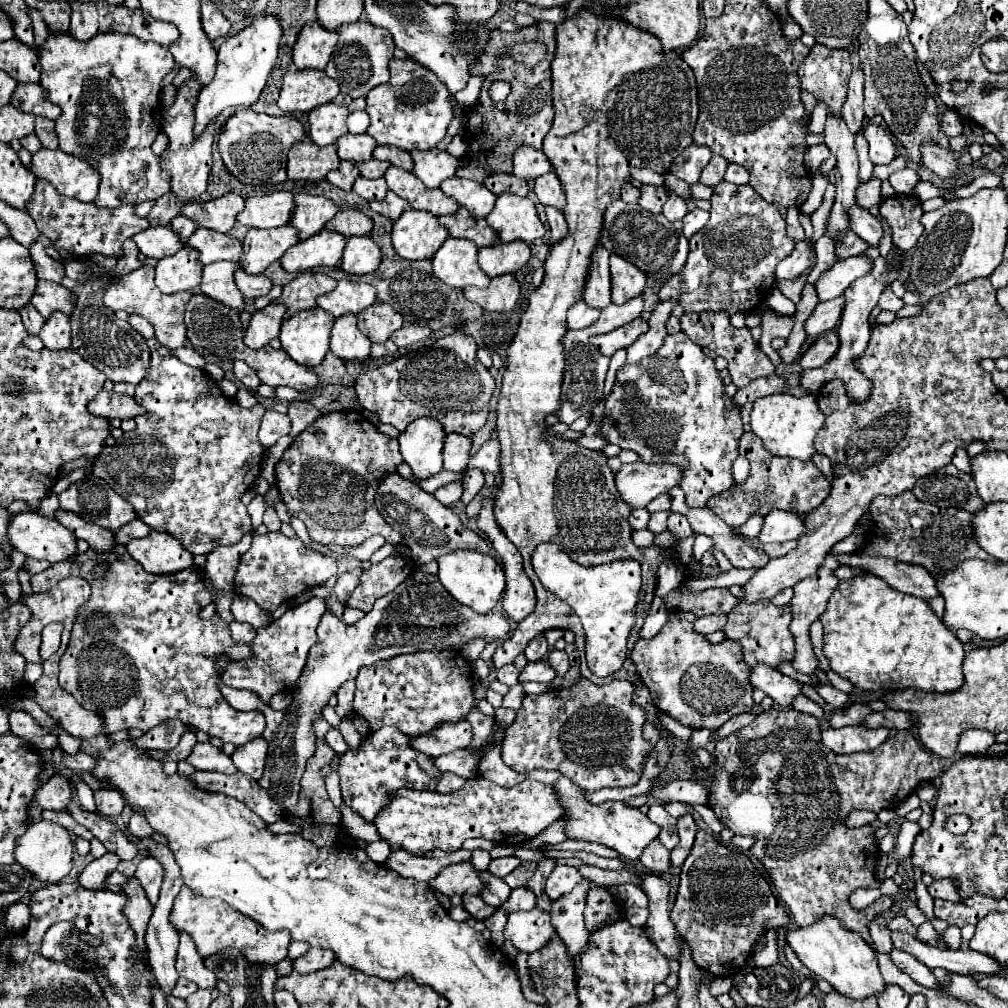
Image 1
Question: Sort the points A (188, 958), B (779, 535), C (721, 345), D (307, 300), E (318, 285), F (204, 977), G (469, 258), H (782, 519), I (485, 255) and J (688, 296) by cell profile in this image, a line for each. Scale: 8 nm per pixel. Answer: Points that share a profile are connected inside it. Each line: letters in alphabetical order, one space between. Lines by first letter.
A F
B H
C
D E
G
I
J

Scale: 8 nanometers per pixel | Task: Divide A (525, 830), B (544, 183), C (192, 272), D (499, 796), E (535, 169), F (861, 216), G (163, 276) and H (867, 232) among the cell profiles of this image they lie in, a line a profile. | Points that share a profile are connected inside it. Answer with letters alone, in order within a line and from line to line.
A D
B
C G
E
F H

